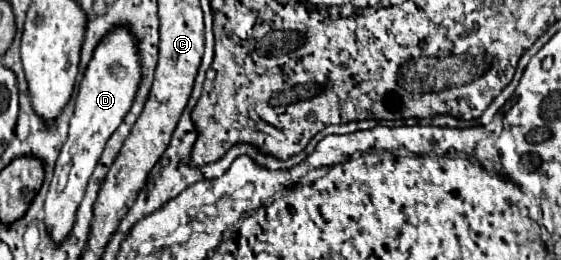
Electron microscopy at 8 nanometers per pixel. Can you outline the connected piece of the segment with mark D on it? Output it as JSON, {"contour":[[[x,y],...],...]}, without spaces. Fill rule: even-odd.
{"contour":[[[119,24],[101,38],[79,84],[69,136],[57,158],[55,176],[51,180],[51,188],[45,198],[43,220],[49,226],[49,234],[53,240],[59,242],[71,232],[75,222],[75,210],[83,200],[85,186],[101,158],[101,152],[109,136],[119,128],[121,120],[133,106],[137,88],[141,84],[141,76],[143,76],[143,68],[141,68],[139,42],[129,26]]]}

